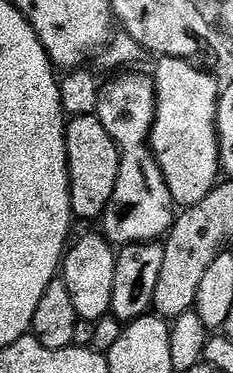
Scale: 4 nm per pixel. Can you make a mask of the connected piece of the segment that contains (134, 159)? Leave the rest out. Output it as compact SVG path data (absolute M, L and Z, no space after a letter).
M129 69L124 73L114 74L100 84L96 116L98 121L111 133L115 145L121 154L119 165L119 181L115 181L115 193L111 193L111 201L107 201L107 209L99 220L100 230L106 239L118 248L128 247L131 243L156 243L169 234L175 218L175 204L167 189L167 181L159 169L157 159L153 156L149 145L149 134L153 131L153 117L157 112L157 87L153 84L152 74L140 75L137 69Z

